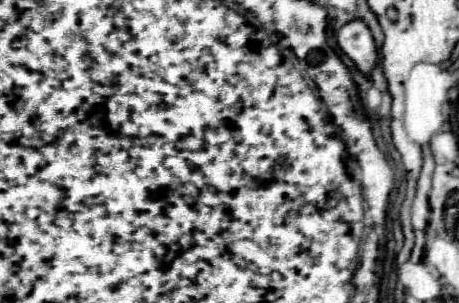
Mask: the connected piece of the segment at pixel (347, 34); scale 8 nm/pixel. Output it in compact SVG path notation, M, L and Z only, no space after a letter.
M352 20L338 30L338 46L354 60L362 74L370 74L376 64L376 44L370 28L362 20Z

